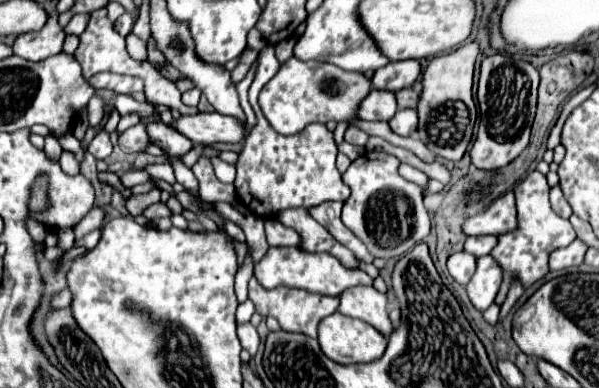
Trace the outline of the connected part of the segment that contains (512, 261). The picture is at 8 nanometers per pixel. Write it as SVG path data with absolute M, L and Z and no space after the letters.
M531 171L517 187L515 187L515 197L517 197L517 229L503 233L501 237L497 235L499 243L491 251L491 257L501 265L503 269L503 283L497 293L495 303L503 305L509 287L513 281L519 281L523 289L531 287L535 281L543 279L549 273L547 259L555 249L567 247L577 235L575 229L569 221L561 219L549 205L549 185L545 175L539 171Z

